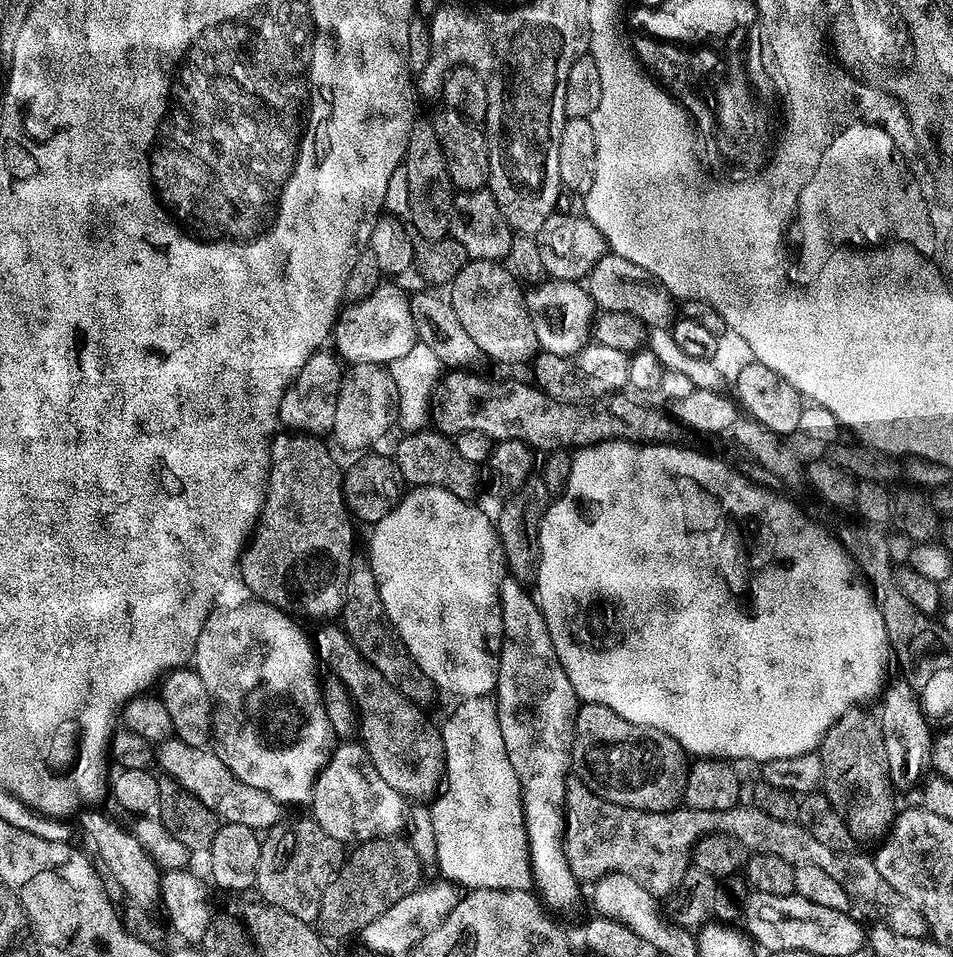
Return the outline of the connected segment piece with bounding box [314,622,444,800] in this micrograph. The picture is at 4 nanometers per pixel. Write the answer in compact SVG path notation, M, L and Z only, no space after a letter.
M328 622L317 628L320 629L314 639L314 652L319 663L323 667L325 664L348 692L358 721L358 743L366 750L370 762L374 762L374 770L405 797L413 796L416 800L423 796L435 797L444 772L444 743L439 727L424 720L421 705L407 700L393 684L386 682L382 674L378 674L369 660L358 654L343 627L336 625L335 628Z

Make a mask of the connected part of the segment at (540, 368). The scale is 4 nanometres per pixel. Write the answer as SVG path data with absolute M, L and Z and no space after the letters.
M593 342L585 344L572 356L559 356L541 351L531 361L531 379L535 387L558 402L583 404L628 388L628 357L629 353Z

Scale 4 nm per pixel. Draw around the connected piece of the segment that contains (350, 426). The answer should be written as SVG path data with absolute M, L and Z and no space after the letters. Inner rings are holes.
M372 363L353 365L341 379L332 438L348 452L367 451L395 425L398 409L397 387L385 367Z

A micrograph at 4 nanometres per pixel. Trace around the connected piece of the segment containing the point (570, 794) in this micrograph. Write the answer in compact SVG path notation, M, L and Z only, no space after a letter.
M572 774L569 775L564 785L564 857L568 859L568 865L572 871L573 876L576 877L577 881L584 882L595 882L603 878L607 872L617 872L618 874L628 874L630 877L637 879L652 895L656 898L667 898L668 895L673 892L677 886L682 882L682 878L688 873L689 867L692 862L692 848L698 841L704 836L709 836L712 832L725 832L730 834L734 838L738 838L738 842L742 842L744 847L748 849L749 853L755 854L761 852L762 854L774 854L778 858L782 858L786 862L791 864L802 866L818 866L821 870L826 870L826 874L830 874L834 879L837 880L842 886L842 890L846 890L846 894L852 899L853 905L858 909L861 908L868 916L873 916L873 921L885 924L890 930L894 930L894 934L903 934L910 938L922 938L928 936L928 923L926 918L922 918L922 914L914 905L908 903L902 894L898 894L894 890L894 886L890 886L890 882L886 882L886 878L882 878L882 874L878 874L878 866L876 865L875 859L871 855L863 856L860 850L853 850L850 852L835 852L830 850L830 846L825 846L823 842L818 842L818 838L814 838L814 834L810 834L810 830L806 830L804 825L797 822L791 824L790 822L781 822L778 818L770 818L770 814L766 814L761 808L758 807L741 807L737 806L730 810L694 810L687 806L681 806L674 808L670 812L647 812L646 810L634 810L633 808L627 808L626 806L618 806L614 802L606 802L598 794L594 794L594 790L590 790L590 786L586 786L586 782L582 782L580 777Z

